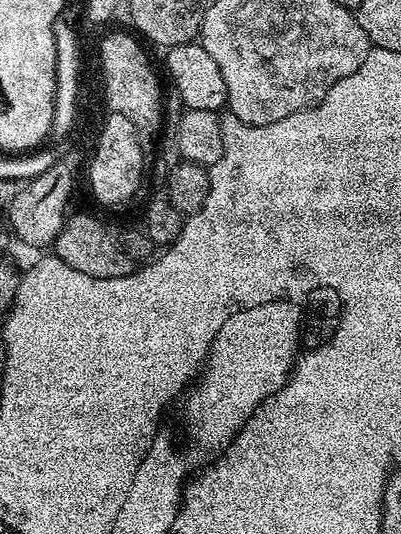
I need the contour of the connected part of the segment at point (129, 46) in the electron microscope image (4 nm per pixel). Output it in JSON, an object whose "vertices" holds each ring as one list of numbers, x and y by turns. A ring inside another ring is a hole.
{"vertices":[[132,33,129,34,107,35,101,42,99,60,105,64,109,98,112,98,113,106,117,110,125,111,129,118,133,118,133,121,143,127,145,130,142,138,148,139,150,134,161,134,161,86,157,83,157,74,153,71,148,56,145,55,146,47]]}

